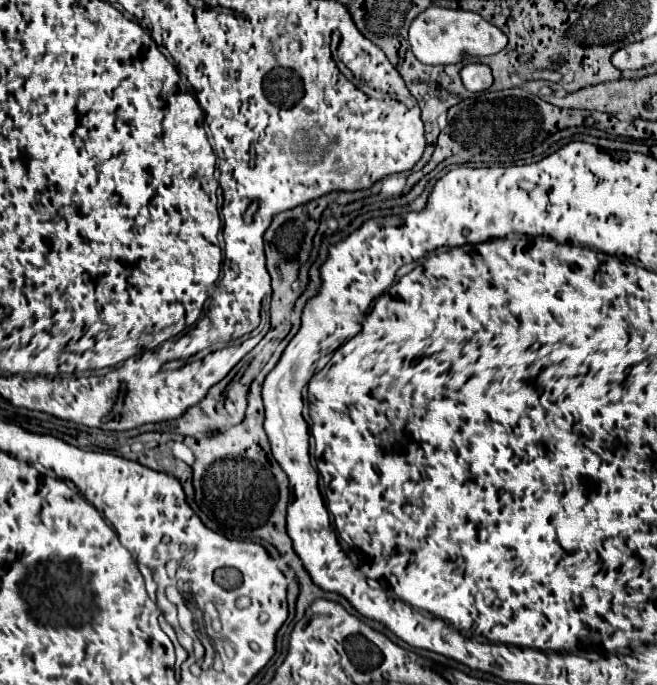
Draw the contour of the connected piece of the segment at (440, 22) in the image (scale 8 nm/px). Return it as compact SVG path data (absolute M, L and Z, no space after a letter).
M433 6L421 12L413 20L409 28L409 44L417 60L421 60L423 64L445 66L445 64L459 64L465 60L465 56L485 58L485 56L497 54L507 46L507 36L497 26L489 24L485 18L481 18L475 12Z

